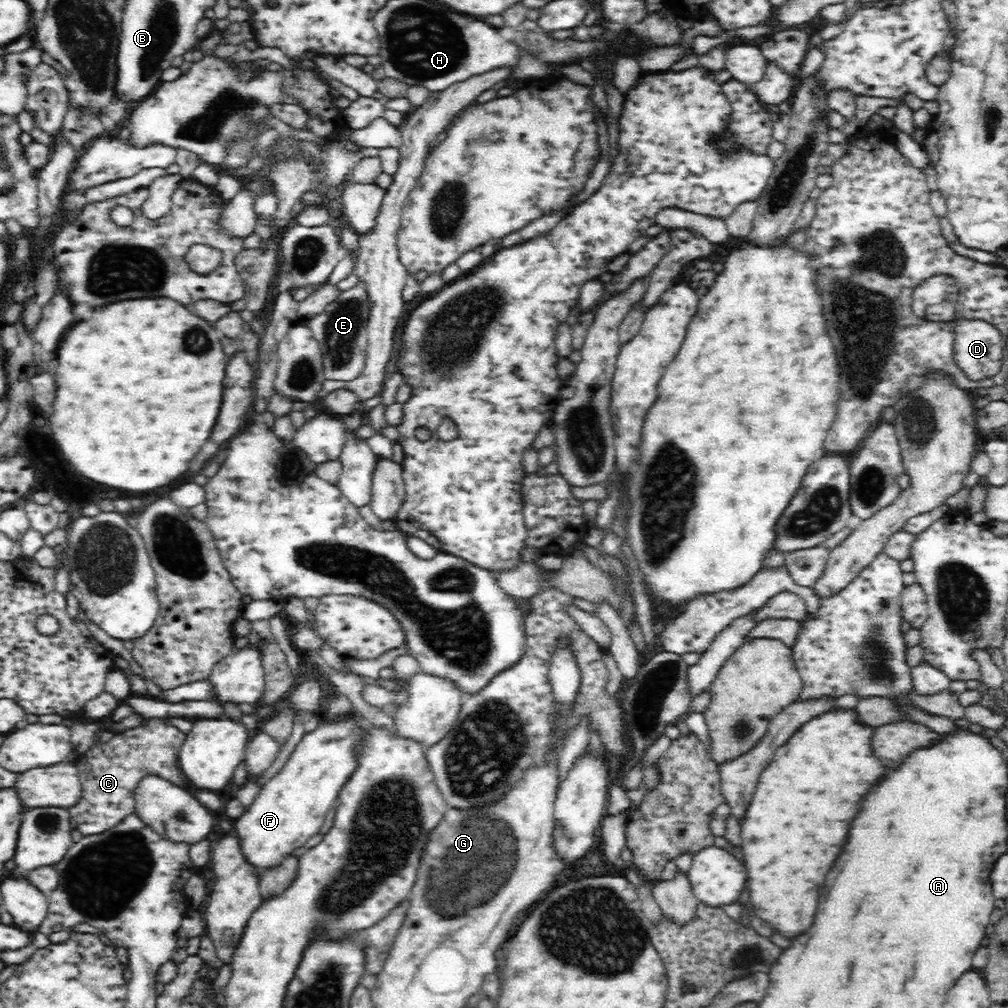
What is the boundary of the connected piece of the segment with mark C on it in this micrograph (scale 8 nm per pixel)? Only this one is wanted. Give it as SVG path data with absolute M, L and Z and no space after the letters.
M148 718L142 726L116 733L112 740L100 745L93 745L87 752L82 753L75 764L81 784L81 797L75 805L68 808L74 822L76 822L76 829L84 837L88 837L100 835L118 827L128 814L135 812L133 801L135 790L138 788L140 780L146 776L159 776L180 788L191 790L179 762L180 752L186 740L187 735L168 720Z

